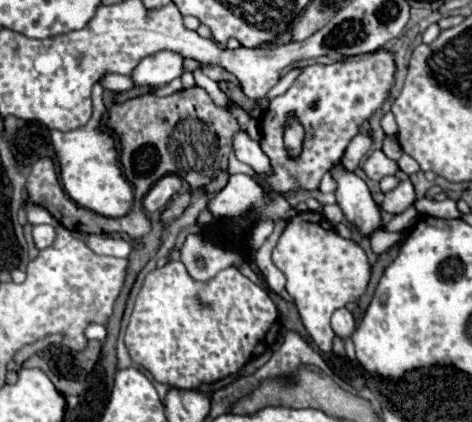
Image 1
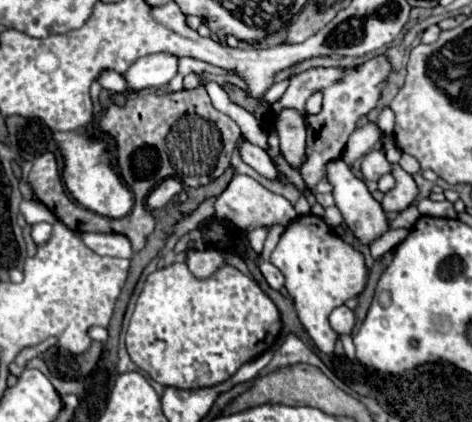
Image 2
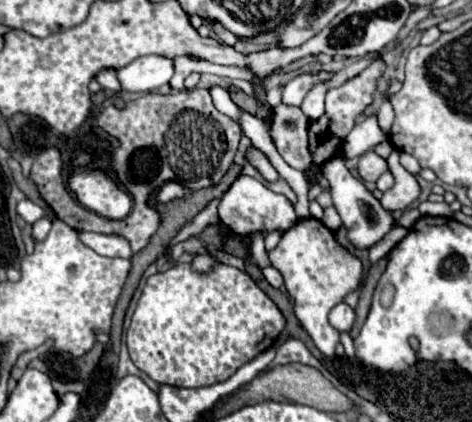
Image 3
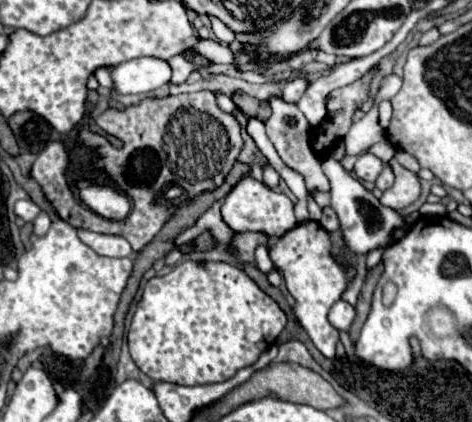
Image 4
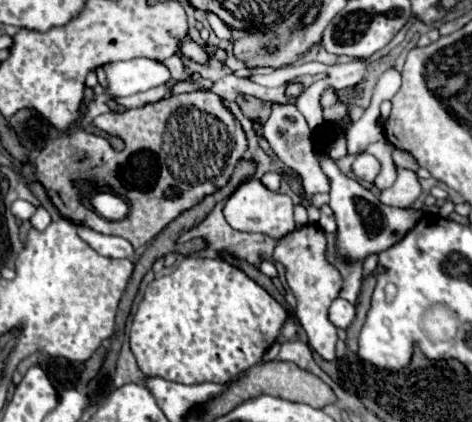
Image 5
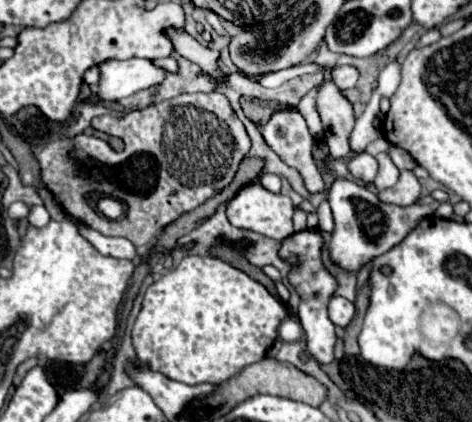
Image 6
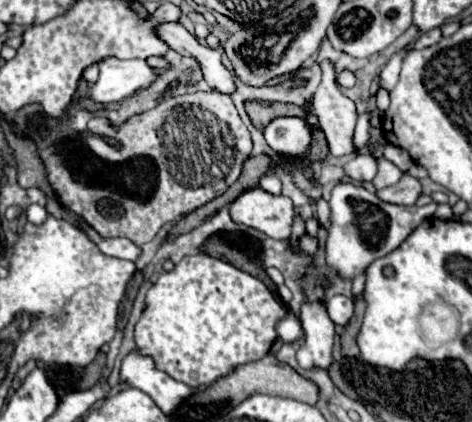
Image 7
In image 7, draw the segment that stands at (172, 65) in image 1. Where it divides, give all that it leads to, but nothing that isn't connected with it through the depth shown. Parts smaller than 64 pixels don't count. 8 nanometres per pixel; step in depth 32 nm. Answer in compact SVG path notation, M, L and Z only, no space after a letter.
M108 58L100 64L100 78L90 86L90 98L100 104L120 102L136 90L150 86L158 74L146 60L116 60Z

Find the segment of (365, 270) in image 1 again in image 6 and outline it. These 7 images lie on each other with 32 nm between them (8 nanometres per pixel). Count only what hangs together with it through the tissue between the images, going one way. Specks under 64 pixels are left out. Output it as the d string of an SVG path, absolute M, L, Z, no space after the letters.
M306 228L284 238L280 244L278 256L290 264L288 280L294 286L296 294L300 296L298 320L306 332L306 350L314 360L328 364L334 360L334 344L336 344L334 324L328 318L328 304L330 304L330 298L336 294L338 280L322 262L322 246L324 246L324 240L320 232Z

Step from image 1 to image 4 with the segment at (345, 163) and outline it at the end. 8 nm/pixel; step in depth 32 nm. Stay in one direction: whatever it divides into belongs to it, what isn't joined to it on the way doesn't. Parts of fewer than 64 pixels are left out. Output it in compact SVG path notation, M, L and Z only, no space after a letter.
M374 106L368 114L364 114L362 120L358 120L348 136L344 136L344 146L346 146L346 154L348 156L358 156L370 150L372 144L380 142L386 138L386 132L380 128L378 124L378 108Z

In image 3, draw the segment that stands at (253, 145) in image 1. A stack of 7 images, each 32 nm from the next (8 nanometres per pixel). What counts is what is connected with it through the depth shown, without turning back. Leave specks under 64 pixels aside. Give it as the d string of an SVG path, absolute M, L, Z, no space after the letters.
M248 146L248 148L246 148L246 160L248 160L268 182L278 180L278 172L276 172L274 166L270 164L268 156L266 156L264 152L260 152L256 146Z

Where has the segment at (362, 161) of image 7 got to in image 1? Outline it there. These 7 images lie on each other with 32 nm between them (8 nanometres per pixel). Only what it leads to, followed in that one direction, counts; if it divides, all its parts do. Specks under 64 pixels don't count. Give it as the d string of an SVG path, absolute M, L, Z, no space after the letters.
M374 150L366 162L362 164L362 170L368 174L368 178L372 180L382 180L388 174L396 174L398 164L396 160L390 160L382 150Z

